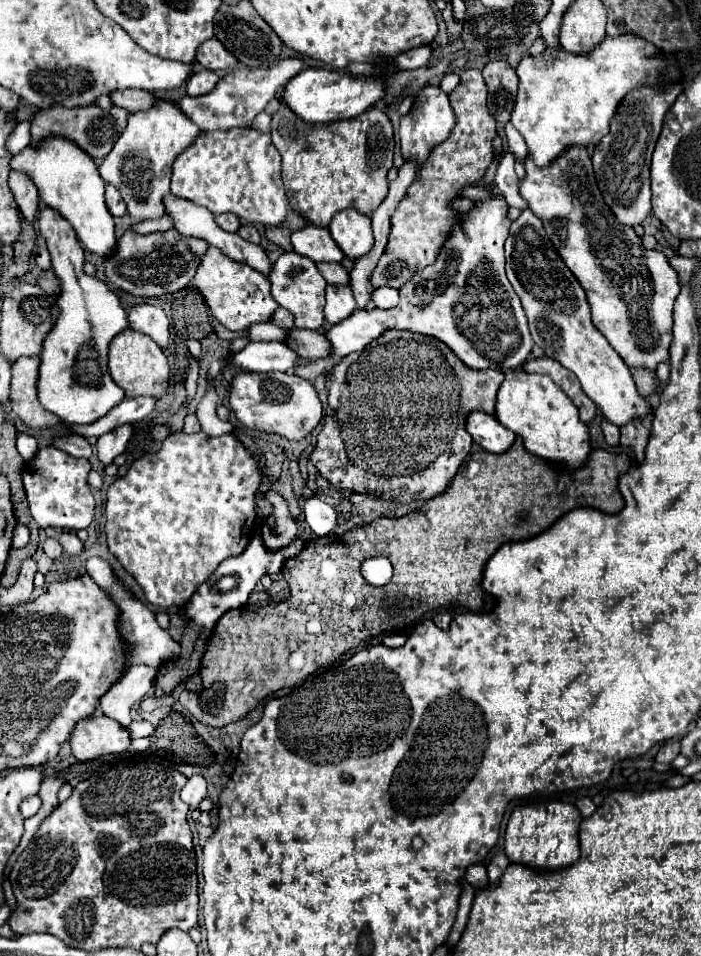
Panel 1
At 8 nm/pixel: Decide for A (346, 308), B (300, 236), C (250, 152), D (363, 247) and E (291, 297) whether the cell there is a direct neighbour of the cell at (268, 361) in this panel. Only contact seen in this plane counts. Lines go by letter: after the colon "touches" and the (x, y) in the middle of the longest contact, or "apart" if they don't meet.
A: apart
B: apart
C: apart
D: apart
E: apart

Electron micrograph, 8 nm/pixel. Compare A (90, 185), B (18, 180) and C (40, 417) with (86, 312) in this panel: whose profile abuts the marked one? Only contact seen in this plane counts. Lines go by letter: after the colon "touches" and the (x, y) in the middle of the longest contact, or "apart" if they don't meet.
A: touches (66, 220)
B: touches (37, 215)
C: touches (38, 397)

